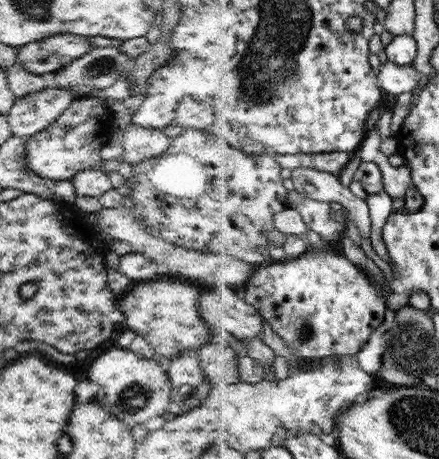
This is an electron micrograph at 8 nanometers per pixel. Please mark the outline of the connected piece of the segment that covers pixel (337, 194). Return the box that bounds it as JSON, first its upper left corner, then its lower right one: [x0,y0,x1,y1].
[292,168,373,237]

